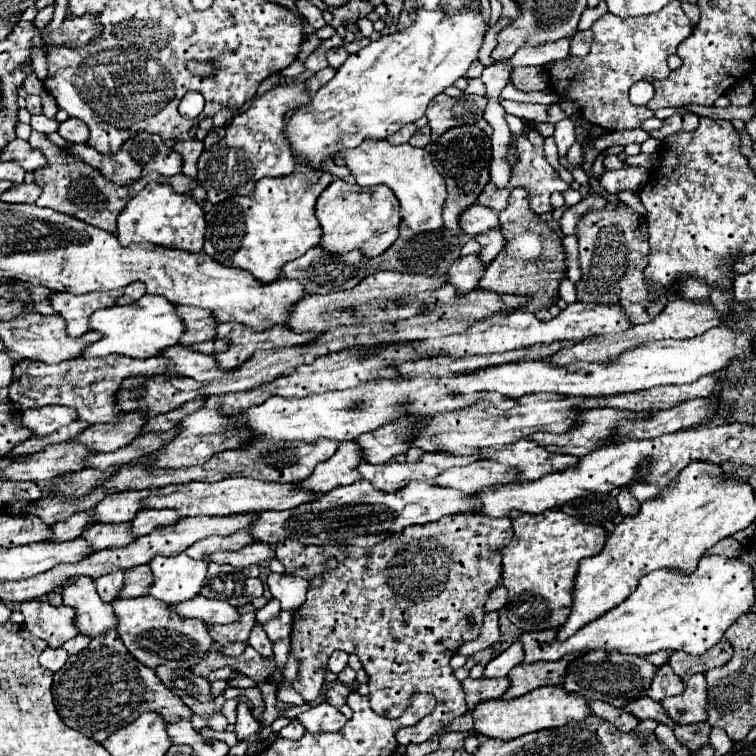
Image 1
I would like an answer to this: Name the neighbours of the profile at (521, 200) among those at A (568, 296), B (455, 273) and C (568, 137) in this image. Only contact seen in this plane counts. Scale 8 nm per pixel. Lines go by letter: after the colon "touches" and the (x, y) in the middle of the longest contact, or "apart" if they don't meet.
A: touches (559, 286)
B: touches (483, 275)
C: apart

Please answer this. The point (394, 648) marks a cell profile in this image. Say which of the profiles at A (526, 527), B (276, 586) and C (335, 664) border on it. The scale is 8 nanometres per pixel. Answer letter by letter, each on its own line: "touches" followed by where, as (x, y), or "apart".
A: touches (504, 546)
B: touches (307, 588)
C: touches (333, 652)

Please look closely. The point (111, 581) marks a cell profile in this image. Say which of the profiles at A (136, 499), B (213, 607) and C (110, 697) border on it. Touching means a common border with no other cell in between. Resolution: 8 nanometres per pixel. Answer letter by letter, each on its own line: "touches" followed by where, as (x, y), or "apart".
A: apart
B: apart
C: apart

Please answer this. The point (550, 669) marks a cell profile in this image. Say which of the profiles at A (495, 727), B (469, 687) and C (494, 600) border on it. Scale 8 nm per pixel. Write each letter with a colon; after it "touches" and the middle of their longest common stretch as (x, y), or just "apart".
A: touches (530, 691)
B: touches (509, 686)
C: apart

